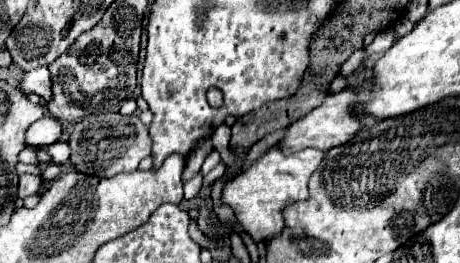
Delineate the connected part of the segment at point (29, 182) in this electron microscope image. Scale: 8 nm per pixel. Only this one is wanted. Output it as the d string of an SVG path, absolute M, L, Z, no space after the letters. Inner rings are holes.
M20 174L20 188L18 188L18 198L26 198L32 196L40 190L42 186L42 178L40 176L32 176L32 174Z

